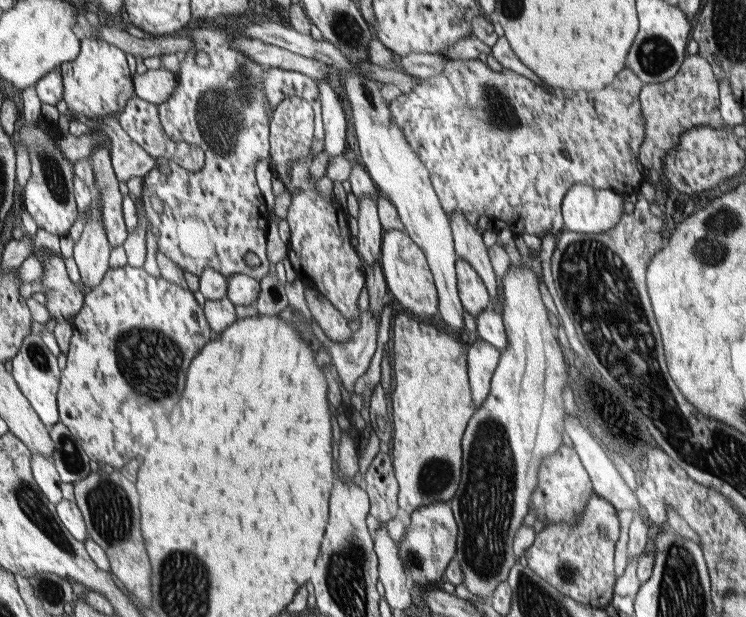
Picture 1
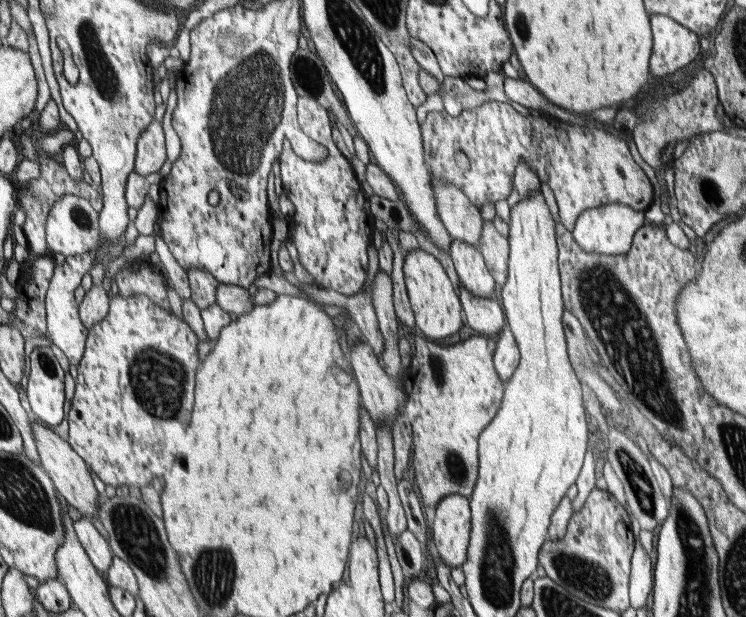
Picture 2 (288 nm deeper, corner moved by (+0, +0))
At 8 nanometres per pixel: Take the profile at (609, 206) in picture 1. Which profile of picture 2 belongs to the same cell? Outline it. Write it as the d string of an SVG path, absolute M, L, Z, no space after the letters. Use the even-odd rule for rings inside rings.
M601 204L595 208L587 208L585 212L579 212L573 230L569 232L575 240L575 244L583 252L595 252L595 254L607 254L607 256L617 256L629 252L629 246L633 242L633 236L637 228L645 224L645 212L633 210L631 206L625 204Z

